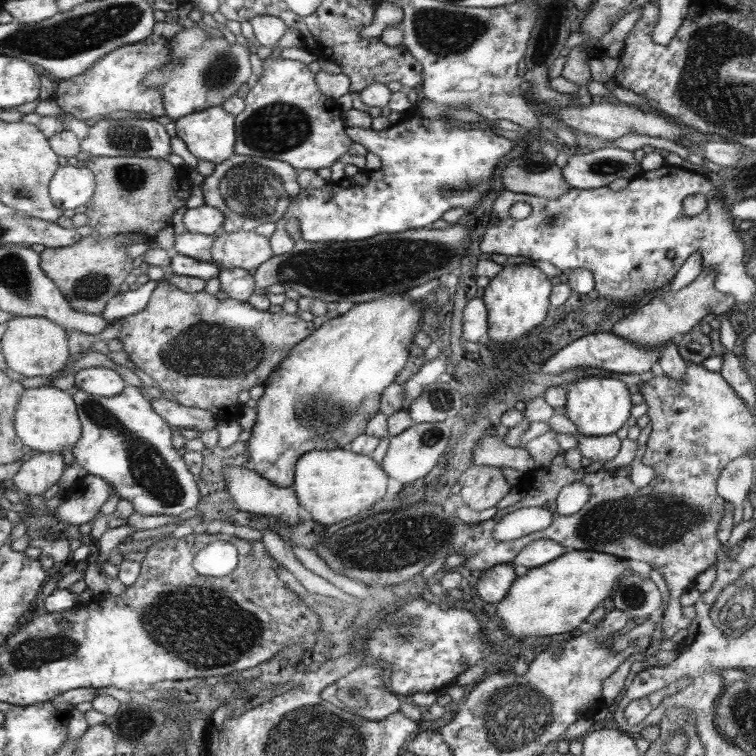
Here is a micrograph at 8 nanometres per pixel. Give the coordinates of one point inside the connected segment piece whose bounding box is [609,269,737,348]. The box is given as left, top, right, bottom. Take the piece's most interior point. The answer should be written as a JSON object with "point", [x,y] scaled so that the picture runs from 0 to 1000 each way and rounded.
{"point":[873,422]}

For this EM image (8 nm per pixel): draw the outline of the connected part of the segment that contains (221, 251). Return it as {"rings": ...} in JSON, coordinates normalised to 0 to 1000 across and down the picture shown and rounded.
{"rings":[[[290,304],[279,327],[279,348],[296,354],[341,354],[364,339],[356,315],[337,306]]]}

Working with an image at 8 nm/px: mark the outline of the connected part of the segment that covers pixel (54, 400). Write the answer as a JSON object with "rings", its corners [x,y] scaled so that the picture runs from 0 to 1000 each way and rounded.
{"rings":[[[70,509],[36,513],[22,537],[21,569],[28,582],[46,598],[81,598],[106,585],[106,556],[101,550],[101,534],[90,516]]]}

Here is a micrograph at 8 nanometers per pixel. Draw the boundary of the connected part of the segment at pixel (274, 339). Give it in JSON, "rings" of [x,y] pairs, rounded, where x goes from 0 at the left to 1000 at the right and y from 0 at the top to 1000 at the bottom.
{"rings":[[[213,370],[204,381],[193,409],[164,422],[161,434],[155,435],[151,444],[161,452],[168,474],[200,497],[220,519],[225,519],[230,530],[275,542],[290,558],[316,554],[317,546],[310,542],[315,537],[315,521],[331,516],[333,511],[349,511],[382,466],[399,450],[407,448],[415,438],[414,426],[405,426],[392,417],[376,411],[365,415],[347,413],[328,399],[304,393],[291,397],[272,385],[246,386]]]}

